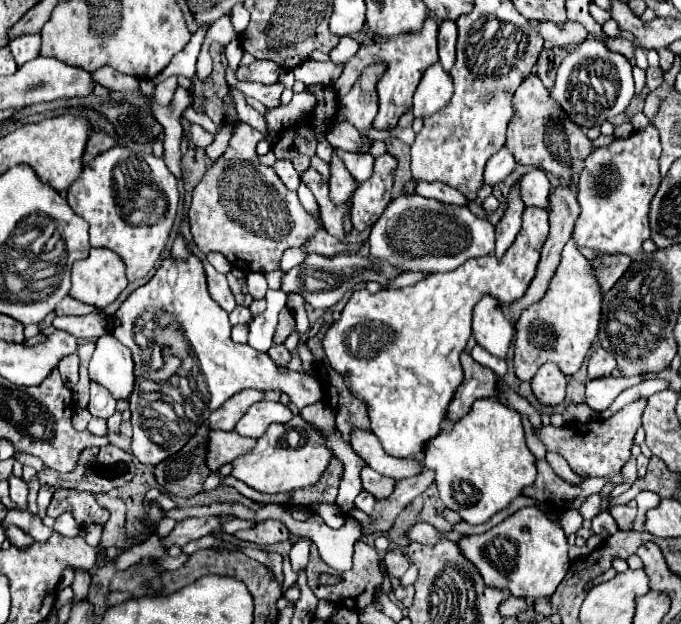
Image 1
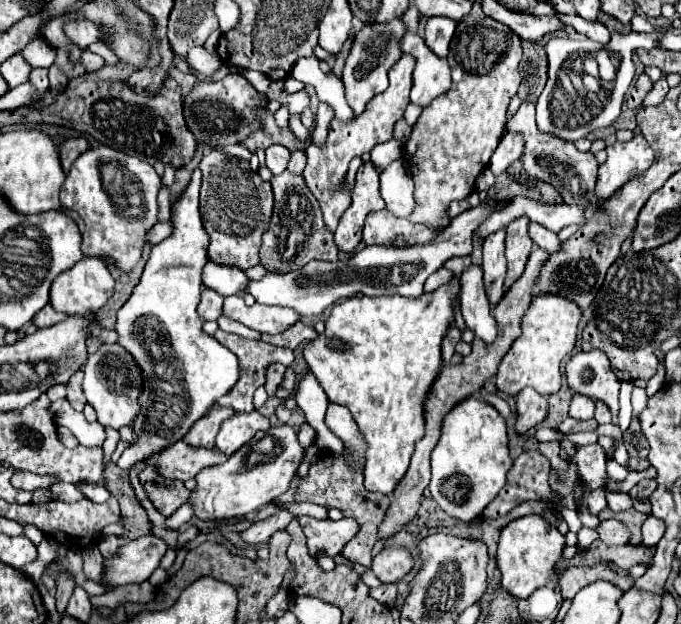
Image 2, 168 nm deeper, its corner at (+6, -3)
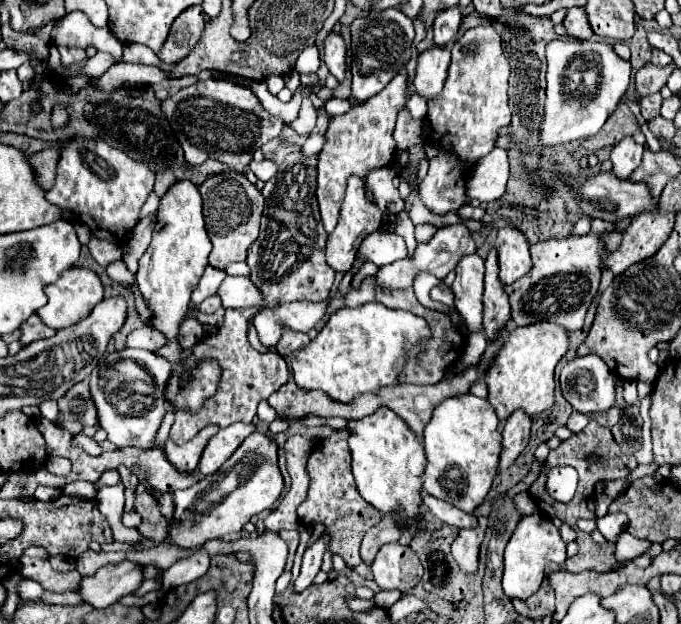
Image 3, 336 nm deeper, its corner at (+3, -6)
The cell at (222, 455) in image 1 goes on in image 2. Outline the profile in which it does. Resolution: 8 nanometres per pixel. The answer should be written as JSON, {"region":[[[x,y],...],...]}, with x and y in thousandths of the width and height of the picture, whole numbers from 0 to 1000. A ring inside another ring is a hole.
{"region":[[[258,707],[235,726],[217,732],[217,745],[223,745],[241,768],[279,771],[300,748],[323,745],[332,736],[335,732],[320,726],[317,720],[279,720],[279,713],[267,713],[267,707]]]}

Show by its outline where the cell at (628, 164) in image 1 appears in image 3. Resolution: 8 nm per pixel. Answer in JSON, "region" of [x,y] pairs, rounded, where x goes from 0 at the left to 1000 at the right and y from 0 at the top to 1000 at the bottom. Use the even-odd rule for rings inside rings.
{"region":[[[915,221],[909,231],[900,234],[897,240],[897,260],[900,260],[900,279],[909,285],[909,288],[921,288],[930,272],[941,263],[941,253],[944,253],[944,240],[947,234],[941,231],[932,231],[930,221]]]}

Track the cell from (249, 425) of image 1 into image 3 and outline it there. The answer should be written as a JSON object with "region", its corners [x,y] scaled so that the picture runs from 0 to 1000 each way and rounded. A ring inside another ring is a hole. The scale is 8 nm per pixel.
{"region":[[[369,676],[369,679],[339,679],[333,686],[325,686],[304,712],[304,718],[298,721],[298,731],[295,731],[295,740],[292,740],[292,756],[298,763],[307,763],[307,760],[316,760],[327,744],[330,737],[336,737],[336,731],[345,724],[345,718],[354,715],[354,708],[372,696],[377,689],[377,683]]]}

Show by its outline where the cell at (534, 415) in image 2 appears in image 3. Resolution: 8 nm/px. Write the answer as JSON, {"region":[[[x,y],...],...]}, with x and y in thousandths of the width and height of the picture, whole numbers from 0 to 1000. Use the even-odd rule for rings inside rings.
{"region":[[[765,657],[753,660],[742,683],[739,683],[739,721],[736,721],[736,737],[733,737],[733,753],[747,750],[753,737],[771,721],[777,702],[780,702],[780,679],[783,670]]]}

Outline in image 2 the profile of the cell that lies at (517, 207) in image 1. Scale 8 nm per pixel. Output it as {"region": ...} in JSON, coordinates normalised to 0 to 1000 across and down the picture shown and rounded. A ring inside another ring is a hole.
{"region":[[[734,367],[711,383],[711,412],[708,412],[708,431],[711,431],[711,457],[720,489],[728,489],[740,466],[740,444],[743,444],[743,412],[740,412],[740,377],[743,370]]]}

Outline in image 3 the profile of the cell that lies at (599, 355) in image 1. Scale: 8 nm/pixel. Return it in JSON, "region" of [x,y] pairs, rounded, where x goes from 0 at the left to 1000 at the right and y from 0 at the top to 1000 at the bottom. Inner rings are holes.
{"region":[[[862,567],[862,571],[847,571],[838,580],[833,580],[824,593],[824,625],[833,644],[853,663],[868,663],[868,660],[891,660],[903,651],[903,603],[897,599],[894,587],[877,571],[877,567]]]}

